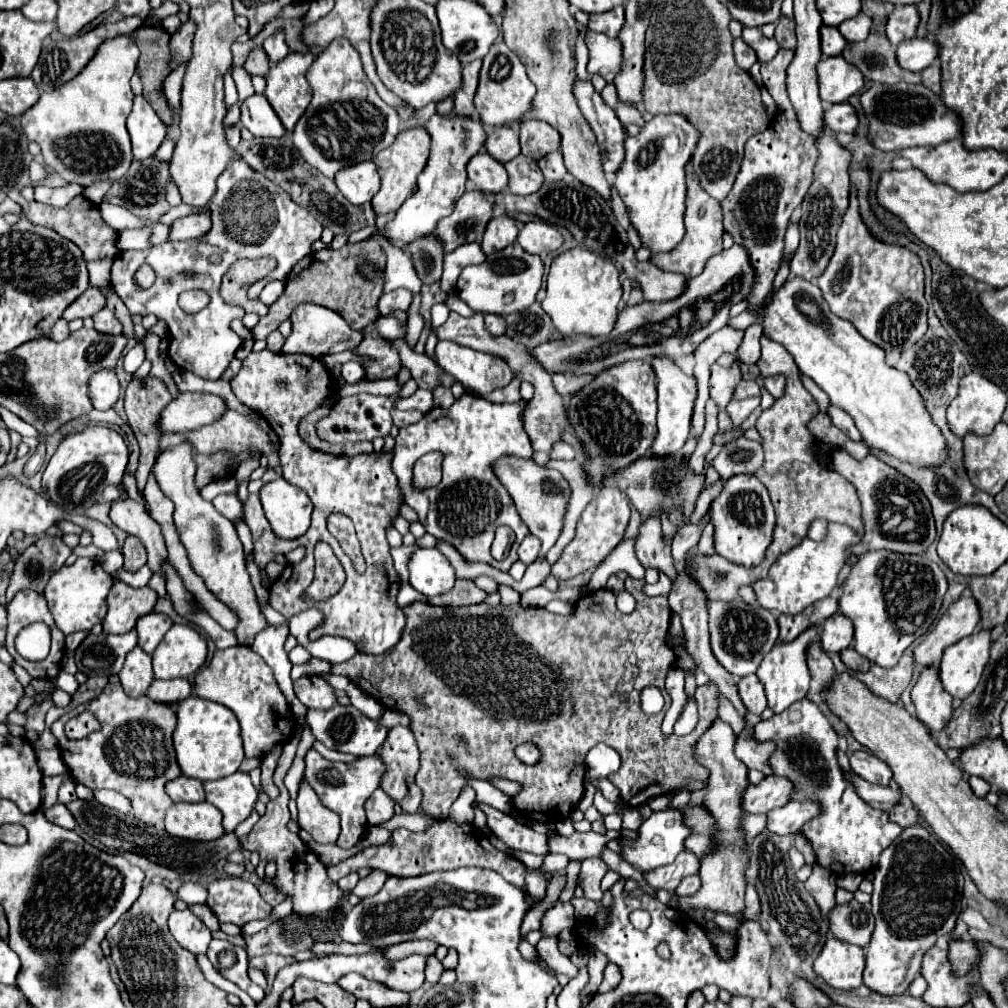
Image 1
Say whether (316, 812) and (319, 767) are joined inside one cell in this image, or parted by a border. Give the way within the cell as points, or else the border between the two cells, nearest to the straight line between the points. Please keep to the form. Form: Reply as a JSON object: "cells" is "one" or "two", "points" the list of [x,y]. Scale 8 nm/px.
{"cells":"two","points":[[304,779],[315,791],[319,800],[327,808],[330,808],[340,816],[340,836],[336,844]]}

